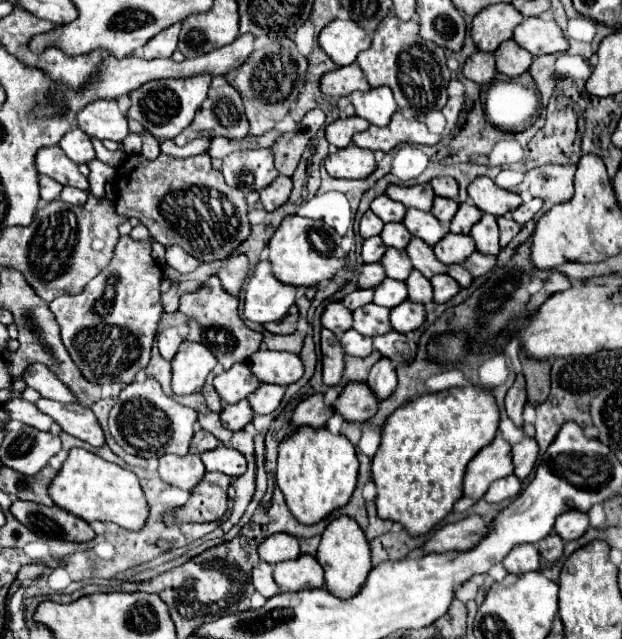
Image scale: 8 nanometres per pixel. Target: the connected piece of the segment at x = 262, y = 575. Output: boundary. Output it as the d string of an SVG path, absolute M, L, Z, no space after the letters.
M258 562L256 566L254 566L254 572L252 572L252 582L254 582L254 586L256 586L256 590L264 596L264 598L272 598L272 596L276 596L278 592L280 592L280 588L278 588L278 584L274 582L274 578L272 578L272 564L268 564L268 562Z

